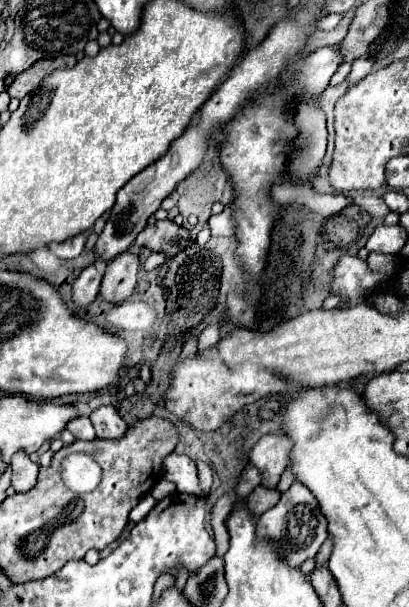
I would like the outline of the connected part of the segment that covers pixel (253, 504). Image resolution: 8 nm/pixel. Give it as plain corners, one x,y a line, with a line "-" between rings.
258,486
250,496
248,496
248,508
252,510
254,516
262,516
266,510
270,510
272,506
276,506
276,502
280,500
280,492
276,488
266,488
266,486

